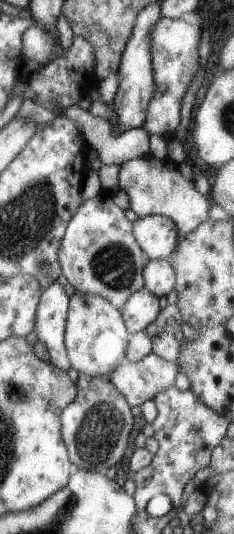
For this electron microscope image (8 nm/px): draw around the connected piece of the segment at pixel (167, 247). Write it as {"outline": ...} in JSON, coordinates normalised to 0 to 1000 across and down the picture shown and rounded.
{"outline":[[[645,401],[573,416],[568,436],[641,487],[718,487],[765,453],[748,416],[688,401]]]}

